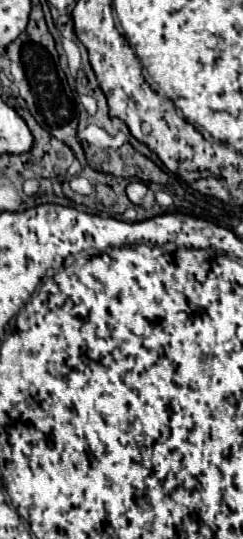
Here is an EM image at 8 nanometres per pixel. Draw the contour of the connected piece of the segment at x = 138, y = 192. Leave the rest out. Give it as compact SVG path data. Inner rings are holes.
M135 180L135 182L131 182L131 184L127 186L127 196L129 196L129 200L131 200L135 206L139 206L139 204L143 202L145 194L147 194L147 184L141 182L141 180Z

